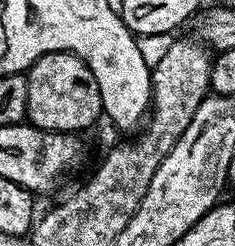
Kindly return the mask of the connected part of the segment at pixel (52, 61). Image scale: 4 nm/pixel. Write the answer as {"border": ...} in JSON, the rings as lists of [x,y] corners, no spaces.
{"border":[[[48,52],[42,58],[38,58],[32,63],[32,67],[26,73],[28,77],[28,114],[27,123],[33,124],[36,128],[41,128],[47,132],[70,132],[73,134],[83,133],[83,128],[88,128],[96,119],[101,119],[102,109],[100,107],[100,91],[98,90],[98,82],[94,78],[94,74],[82,63],[73,52]]]}

